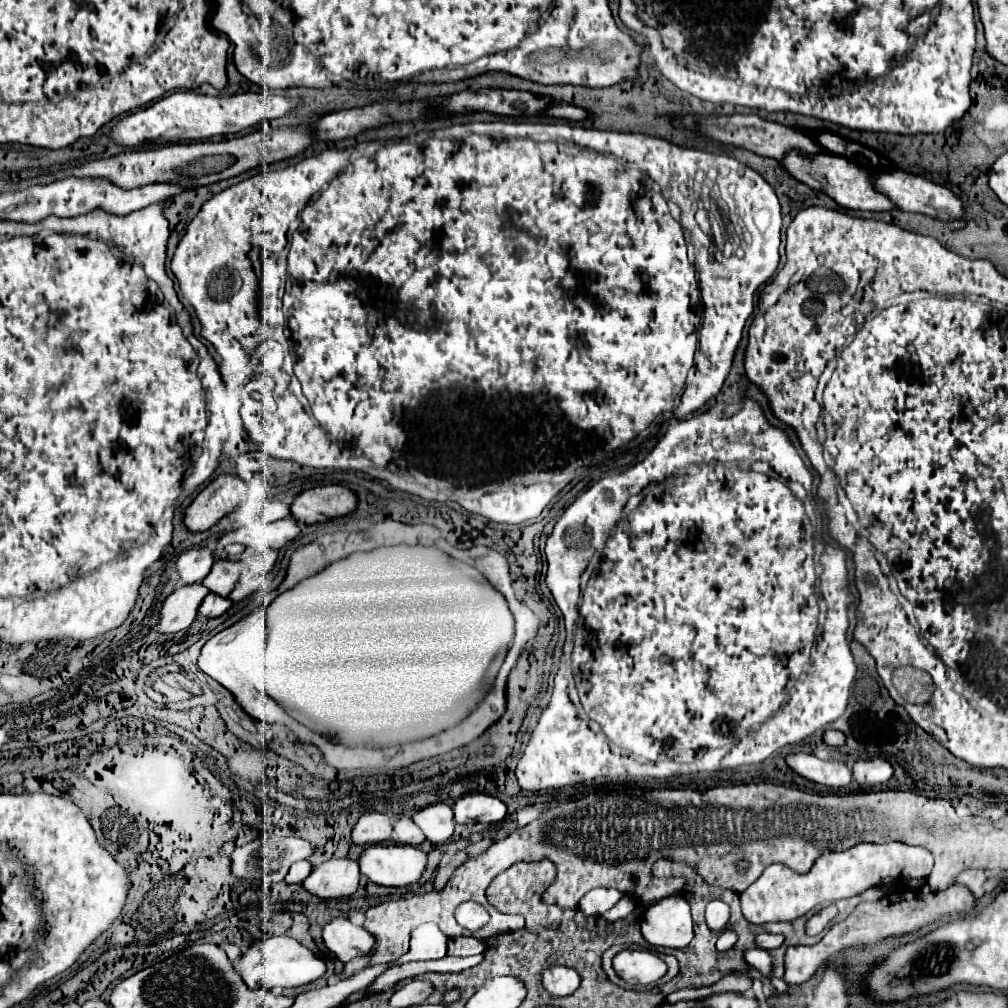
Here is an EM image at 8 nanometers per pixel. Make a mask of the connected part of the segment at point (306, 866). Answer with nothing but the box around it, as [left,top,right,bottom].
[285,859,313,883]

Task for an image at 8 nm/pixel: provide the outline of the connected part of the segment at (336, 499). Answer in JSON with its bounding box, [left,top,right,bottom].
[291,485,357,525]

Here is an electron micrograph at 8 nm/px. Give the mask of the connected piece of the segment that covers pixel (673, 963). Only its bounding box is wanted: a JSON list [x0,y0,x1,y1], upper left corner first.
[659,955,677,985]

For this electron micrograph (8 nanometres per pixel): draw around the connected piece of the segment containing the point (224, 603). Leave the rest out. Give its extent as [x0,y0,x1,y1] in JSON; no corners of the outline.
[199,593,231,617]

